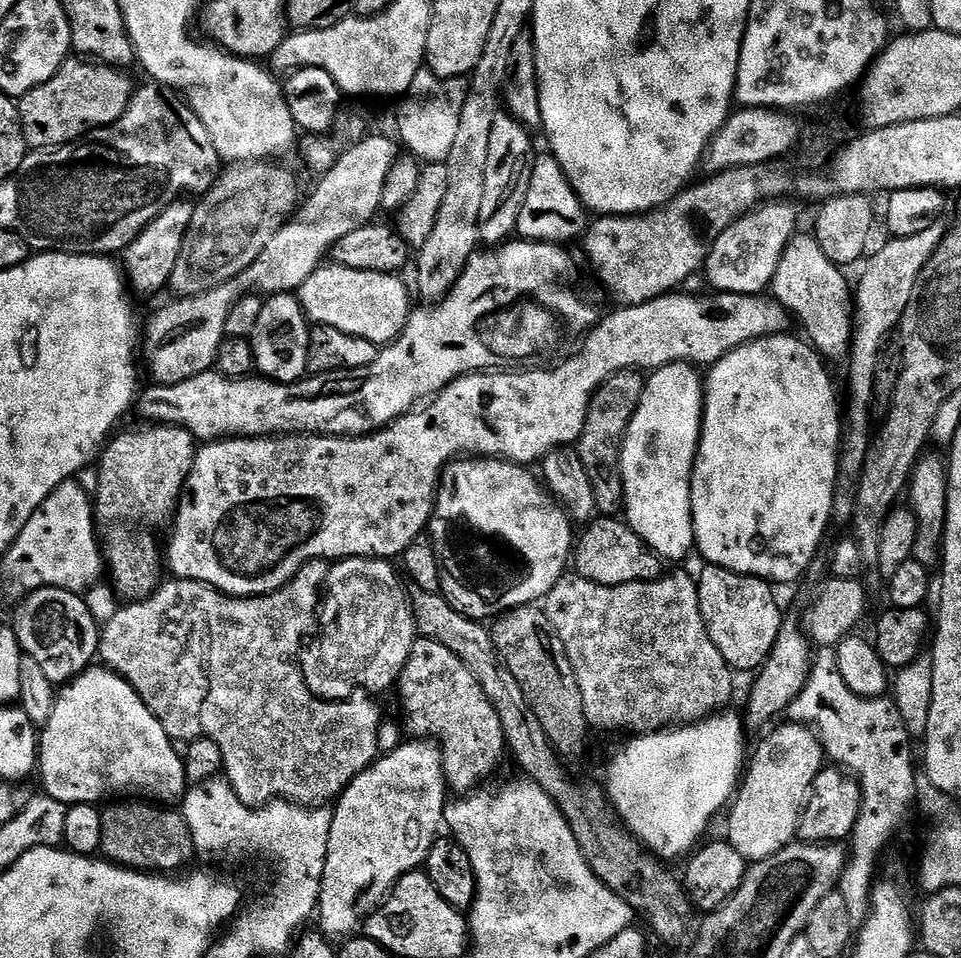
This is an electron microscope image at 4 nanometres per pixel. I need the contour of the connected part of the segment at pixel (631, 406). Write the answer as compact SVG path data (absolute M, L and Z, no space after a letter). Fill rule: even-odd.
M637 369L620 371L610 377L592 396L591 406L588 408L587 424L583 427L583 432L576 443L580 461L584 468L590 471L589 476L592 480L597 511L606 518L615 517L623 511L624 481L615 468L619 465L625 432L644 393L645 382L645 375ZM598 468L604 469L605 472L595 472Z

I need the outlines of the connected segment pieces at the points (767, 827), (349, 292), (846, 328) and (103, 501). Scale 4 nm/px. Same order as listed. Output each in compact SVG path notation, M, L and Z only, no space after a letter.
M787 723L774 729L761 742L756 762L747 769L742 787L727 813L726 839L750 862L768 859L797 839L804 805L812 795L820 769L826 764L819 735L804 723Z
M331 262L316 269L298 290L300 305L313 325L334 326L351 336L366 338L378 346L392 343L408 325L414 303L399 275L391 272L350 270Z
M797 234L786 246L770 285L771 295L804 323L807 339L829 361L843 361L852 351L854 288L848 285L844 272L845 269L822 250L815 235Z
M148 426L145 432L113 435L98 457L100 481L96 492L94 488L94 508L103 524L102 552L110 572L112 568L111 583L125 601L143 600L162 583L160 544L148 528L160 528L167 520L169 523L192 473L197 451L198 441L187 428Z

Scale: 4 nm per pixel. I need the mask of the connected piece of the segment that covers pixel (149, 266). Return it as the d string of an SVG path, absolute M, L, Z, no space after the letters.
M177 198L165 208L159 209L156 216L149 219L143 225L145 228L129 242L124 260L122 259L122 268L133 293L141 292L144 296L152 296L169 287L174 266L178 266L178 254L182 254L184 239L196 216L196 204L188 200L191 199Z

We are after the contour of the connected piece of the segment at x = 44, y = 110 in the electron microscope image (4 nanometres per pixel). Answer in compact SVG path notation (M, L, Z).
M69 58L50 82L19 97L24 140L32 150L58 148L87 136L95 128L106 128L122 118L133 91L134 83L119 67L88 58Z

